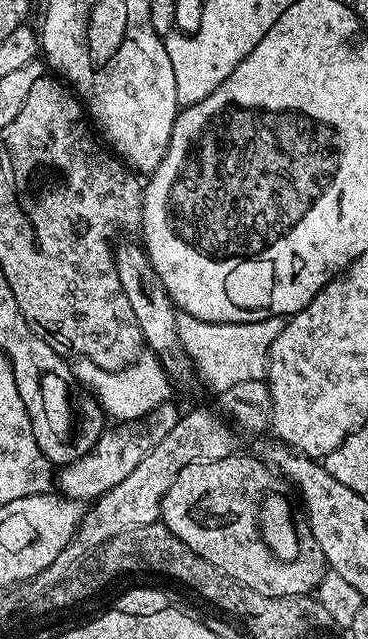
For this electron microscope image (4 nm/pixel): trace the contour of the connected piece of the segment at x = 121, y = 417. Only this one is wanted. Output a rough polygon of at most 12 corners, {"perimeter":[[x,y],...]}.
{"perimeter":[[154,355],[124,369],[87,357],[71,374],[108,418],[137,421],[164,404],[169,378]]}

